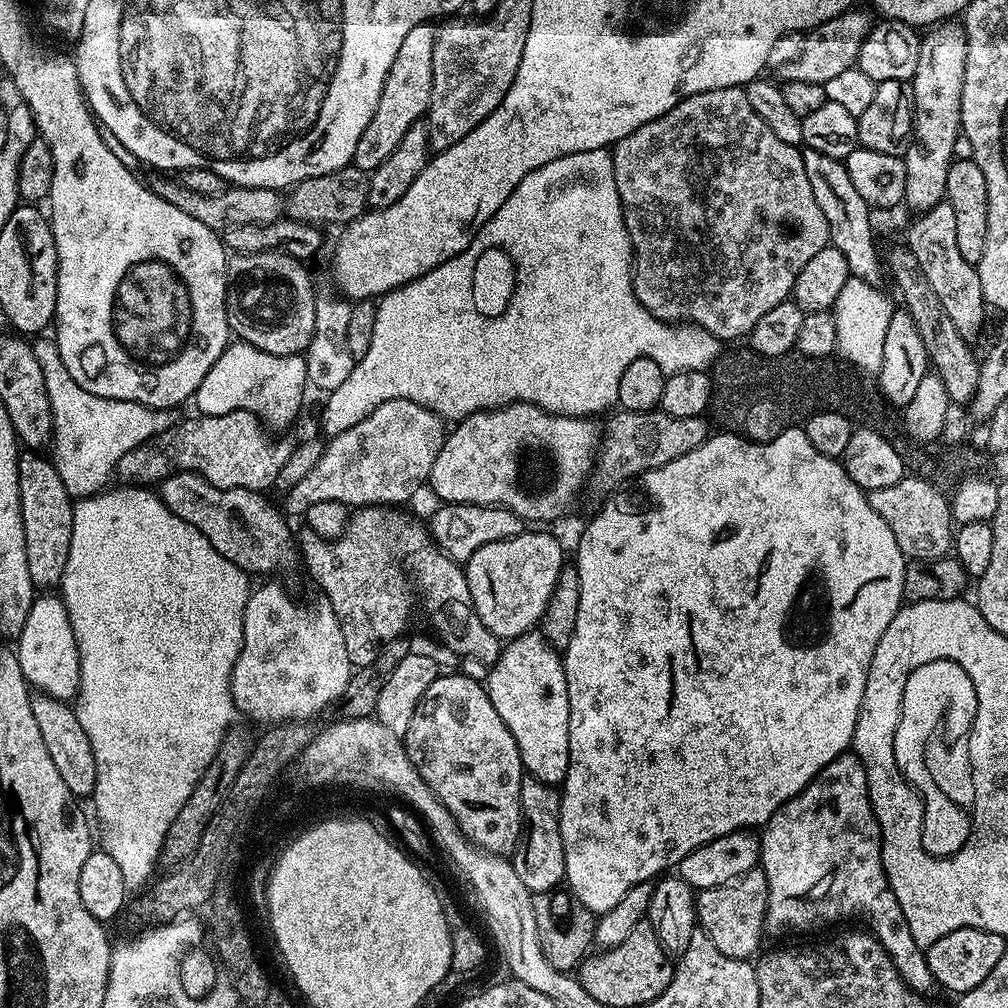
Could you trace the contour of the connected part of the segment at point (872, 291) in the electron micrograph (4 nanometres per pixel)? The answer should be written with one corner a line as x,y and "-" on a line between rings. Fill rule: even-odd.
849,275
846,286
842,286
842,294
838,294
834,305
836,352
864,374
876,374
880,371
882,346
886,342
886,326
890,326
894,311
894,305
879,292
880,290
877,285
867,284
857,276

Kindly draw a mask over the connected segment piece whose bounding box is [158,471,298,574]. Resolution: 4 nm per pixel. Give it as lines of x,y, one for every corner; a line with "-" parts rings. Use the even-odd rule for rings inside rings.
175,471
165,480
160,481
158,495
160,501
170,511
178,514
178,518
190,522
190,526
199,530
208,539
210,546
214,546
214,550
218,550
218,554
225,556
230,564
238,565
244,572
249,574
284,572
295,560
297,563
298,548
294,543
294,532
288,529
286,522
288,520
282,515
279,507
276,507
276,509
267,504
263,500
265,497
259,492
251,492
245,488
219,488
211,484
206,478
202,478
198,472

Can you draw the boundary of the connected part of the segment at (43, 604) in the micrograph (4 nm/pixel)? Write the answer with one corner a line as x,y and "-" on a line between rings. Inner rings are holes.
40,594
35,597
30,606
30,614
26,618
26,626
22,626
14,651
22,666
25,680
37,693
53,696
55,700
71,701
80,690
80,659
78,646
74,638
74,630
70,626
68,611
63,599
56,594

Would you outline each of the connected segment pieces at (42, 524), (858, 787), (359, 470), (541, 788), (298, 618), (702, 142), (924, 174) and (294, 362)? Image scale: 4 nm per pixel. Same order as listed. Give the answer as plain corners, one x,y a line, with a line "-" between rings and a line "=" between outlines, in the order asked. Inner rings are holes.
24,450
20,453
18,494
22,510
22,530
26,538
26,570
30,570
30,578
37,589
55,589
66,570
66,558
70,558
74,500
62,484
53,461
36,450
=
851,751
842,753
838,758
834,758
834,762
830,762
823,770
816,775
805,788
799,789
798,795
787,800
775,814
769,818
768,823
763,825
762,831
759,833
760,838
760,862
759,867
764,869
766,874
766,882
768,883
768,905
766,906
766,918
764,926
767,935
784,936
787,932
808,932
811,928
816,928
819,924
836,924
839,920
861,920
863,927
871,932
877,940
881,941
886,950
886,954
890,954
890,958
894,962
894,966
898,970
898,974
910,985
913,990
921,994
931,993
931,988
937,987
934,974
928,965
927,955
914,942
914,934
910,934
910,922
906,922
906,914
902,914
902,906
898,902
898,898
894,894
894,890
889,886
888,879
884,873
882,866
882,846
880,845
880,827
878,826
878,818
874,814
874,810
870,806
870,798
868,797
868,779
866,778
866,770
862,766
862,762
=
402,398
388,400
376,407
358,424
334,434
332,440
327,441
318,465
300,482
285,491
283,511
298,518
318,501
340,501
349,508
369,507
373,504
402,506
419,490
421,484
423,486
432,473
432,467
438,458
438,450
442,450
444,445
445,435
446,424
438,413
416,401
=
525,775
520,783
520,840
511,853
511,864
530,893
550,892
565,883
566,854
562,846
560,792
553,785
=
264,584
260,589
253,591
248,598
248,605
244,611
244,645
240,648
238,658
234,662
232,671
232,701
241,713
253,716
256,720
268,720
269,725
283,724
285,721
309,721
310,716
316,716
323,708
328,708
332,703
339,701
346,690
346,682
350,682
354,666
350,662
350,654
346,654
346,638
342,638
342,626
334,614
334,610
327,602
319,602
313,608
299,604
286,589
280,584
=
718,86
714,90
706,90
678,101
666,114
644,124
614,145
612,168
616,171
616,189
624,208
624,225
632,243
632,290
644,308
665,322
691,322
697,328
706,329
711,336
717,336
722,342
736,340
739,336
740,339
747,337
754,322
758,322
762,314
791,297
792,287
802,266
806,266
806,262
810,262
818,250
829,247
828,223
826,218
822,218
822,209
818,207
818,202
814,202
814,190
810,190
810,182
806,179
803,151
795,144
782,142
782,138
774,135
770,126
766,126
766,122
754,114
743,87
-
656,272
668,284
656,284
=
941,22
931,30
923,33
918,54
918,70
910,81
914,94
914,122
912,123
912,138
903,154
906,166
906,188
903,203
913,208
913,213
919,214
940,204
946,197
946,174
950,174
950,166
956,152
956,140
961,139
960,111
962,110
962,82
966,74
966,54
968,39
964,37
963,27
956,22
=
232,342
220,355
218,362
210,366
206,378
202,378
194,397
195,411
202,416
221,416
234,410
246,410
259,416
265,425
273,429
284,428
295,422
304,404
304,388
307,384
308,371
303,355
266,354
253,344

